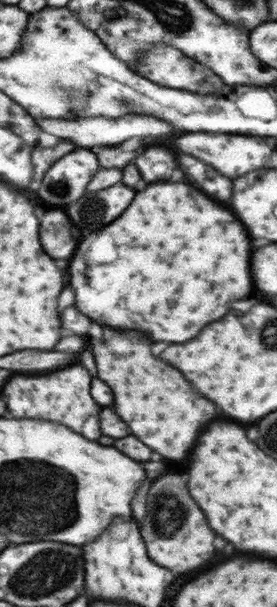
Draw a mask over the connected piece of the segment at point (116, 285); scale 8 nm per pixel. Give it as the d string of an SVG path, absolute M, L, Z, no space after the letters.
M152 183L152 185L146 185L144 191L134 195L134 203L130 203L130 211L126 211L126 215L122 215L122 219L118 219L118 223L110 223L110 227L106 227L106 231L96 231L78 243L78 247L72 255L72 261L68 263L70 285L74 289L74 307L78 313L86 315L90 321L106 325L106 327L114 327L116 331L134 329L134 331L142 331L144 335L150 335L150 339L154 339L154 341L184 343L192 337L196 337L204 325L220 319L228 311L232 301L246 297L246 293L252 287L248 257L250 257L250 243L248 243L246 231L220 203L214 203L204 193L200 193L198 189L184 185L184 183Z

